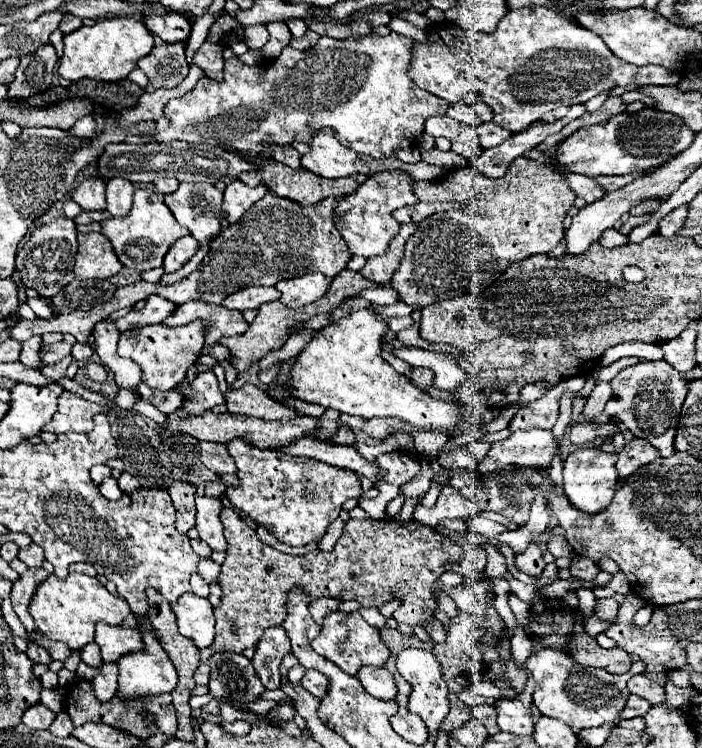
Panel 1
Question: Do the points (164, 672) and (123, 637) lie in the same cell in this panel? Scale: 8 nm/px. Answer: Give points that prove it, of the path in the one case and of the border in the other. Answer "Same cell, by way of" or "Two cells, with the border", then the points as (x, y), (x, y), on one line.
Two cells, with the border (117, 663), (117, 660), (125, 654), (145, 651), (145, 641), (143, 640), (145, 630)

